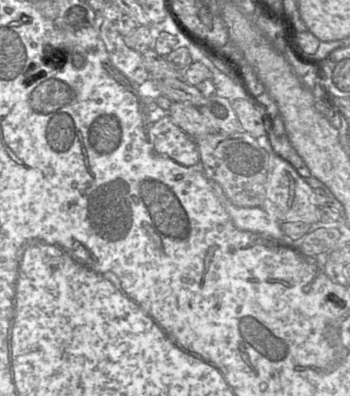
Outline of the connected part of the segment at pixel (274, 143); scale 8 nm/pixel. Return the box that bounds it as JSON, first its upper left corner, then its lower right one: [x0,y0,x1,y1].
[256,91,311,179]

